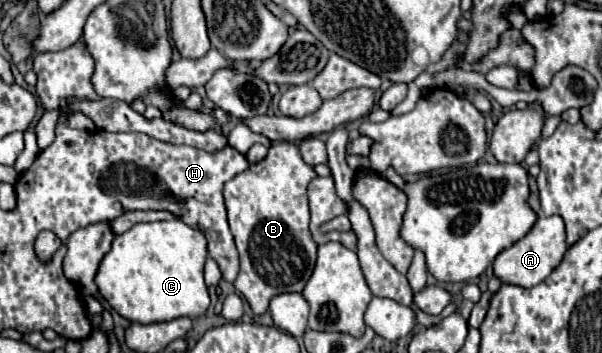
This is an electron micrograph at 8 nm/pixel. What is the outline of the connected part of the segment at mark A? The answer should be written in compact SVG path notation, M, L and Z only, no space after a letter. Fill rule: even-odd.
M538 216L536 224L522 240L518 240L516 244L512 244L510 248L498 254L498 258L494 260L494 276L502 284L516 284L520 288L532 288L552 274L552 268L560 264L566 250L568 250L566 232L564 232L564 222L560 220L560 216L550 216L550 218Z

